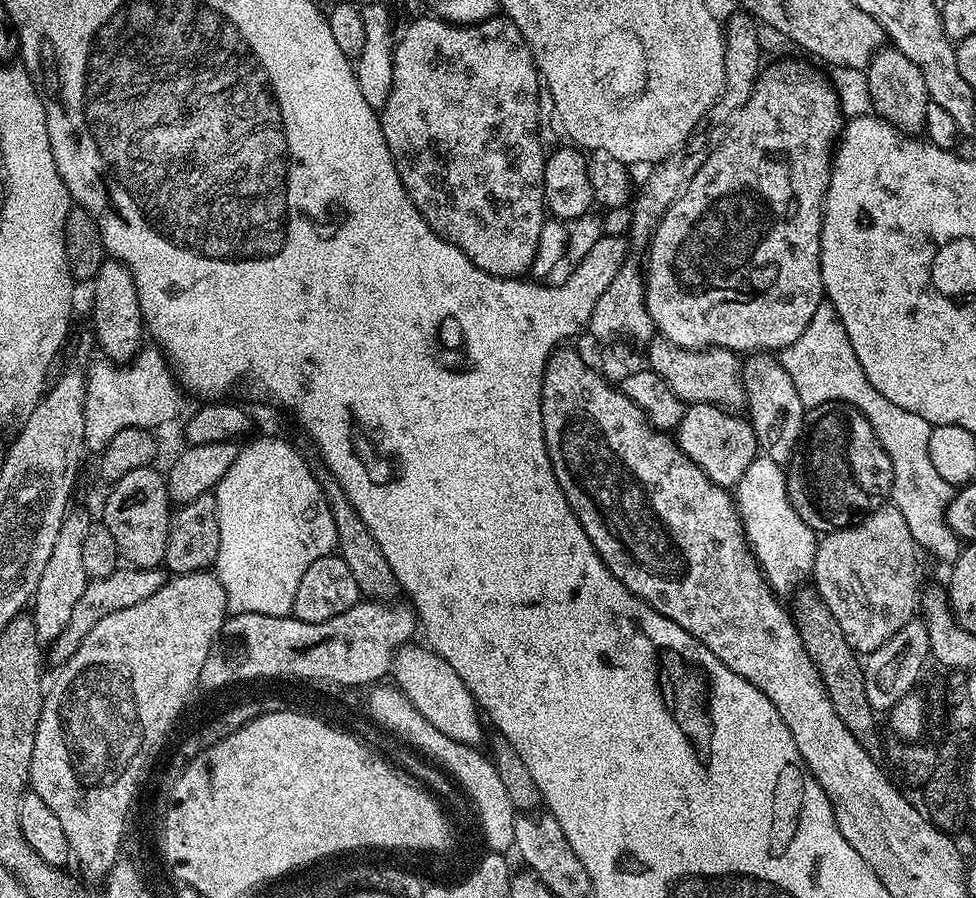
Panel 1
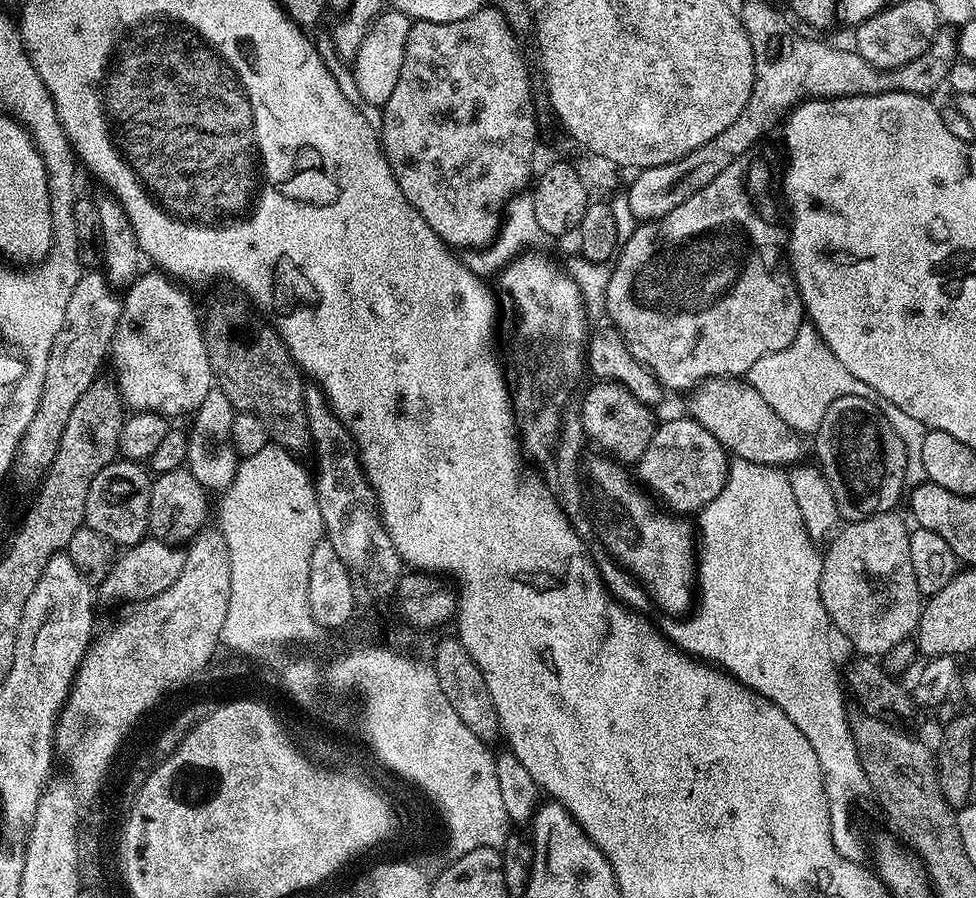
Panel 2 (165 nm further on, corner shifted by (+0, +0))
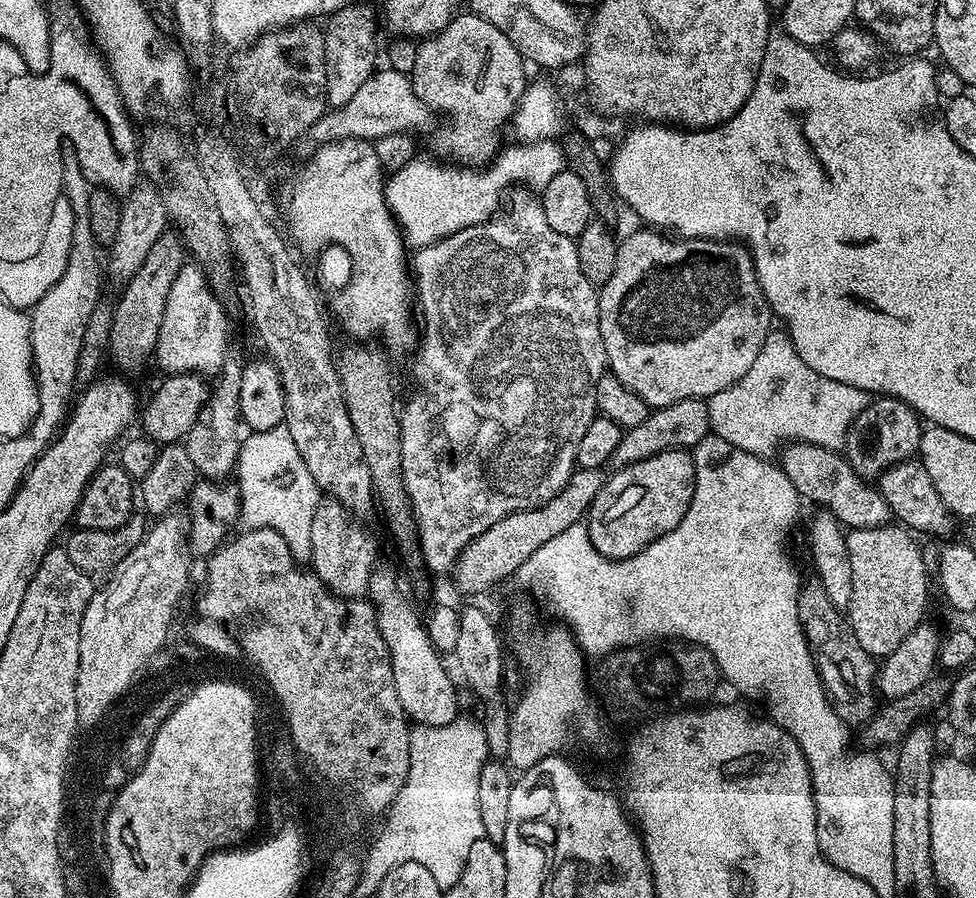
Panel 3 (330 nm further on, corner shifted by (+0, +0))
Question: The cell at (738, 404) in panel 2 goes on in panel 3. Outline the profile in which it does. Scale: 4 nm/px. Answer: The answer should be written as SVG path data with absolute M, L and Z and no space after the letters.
M792 442L783 449L783 452L784 457L779 457L778 463L783 468L786 478L790 478L790 482L794 482L794 490L798 490L798 494L805 501L813 500L814 503L820 504L816 506L819 506L823 511L832 512L834 518L839 520L845 529L882 528L893 519L890 506L882 498L879 487L873 486L869 481L859 476L839 451L813 444Z

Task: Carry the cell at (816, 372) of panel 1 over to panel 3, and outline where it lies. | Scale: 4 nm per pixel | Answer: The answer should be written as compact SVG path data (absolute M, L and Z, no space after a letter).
M773 330L762 342L762 350L758 350L750 370L734 386L707 397L706 403L708 427L715 436L726 438L738 450L768 458L785 442L843 449L848 428L866 410L870 396L854 386L846 386L846 382L822 378L822 374L810 370L798 350L794 350L787 331Z

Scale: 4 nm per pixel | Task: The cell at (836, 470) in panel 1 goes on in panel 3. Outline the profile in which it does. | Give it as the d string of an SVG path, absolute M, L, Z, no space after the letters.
M880 396L868 403L858 418L854 418L842 452L848 465L864 480L872 482L892 465L913 459L920 451L921 433L922 417L908 403L894 396Z

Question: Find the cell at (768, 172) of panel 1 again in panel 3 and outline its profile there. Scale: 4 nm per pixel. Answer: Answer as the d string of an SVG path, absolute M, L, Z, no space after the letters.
M644 230L648 232L632 232L628 237L619 241L620 249L618 250L618 262L614 265L614 274L610 274L610 278L599 289L600 297L600 333L602 334L602 342L604 343L604 358L607 367L610 369L611 375L618 378L618 382L622 382L622 386L629 388L638 398L648 403L649 409L655 410L665 408L674 402L682 402L683 400L704 400L709 396L718 394L718 390L726 390L730 386L734 386L734 382L738 382L738 378L742 378L742 374L746 374L746 370L750 370L750 366L754 363L754 358L758 358L758 350L762 350L762 342L766 342L768 333L773 331L774 313L772 307L768 305L768 300L762 294L762 286L758 282L758 274L756 267L752 261L752 253L739 242L731 240L693 240L691 238L669 238L667 235L661 234L656 230Z

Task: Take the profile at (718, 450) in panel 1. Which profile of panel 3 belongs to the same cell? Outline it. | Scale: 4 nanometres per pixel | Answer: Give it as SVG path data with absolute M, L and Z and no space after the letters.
M671 448L642 462L616 468L613 473L588 507L586 523L590 542L594 542L598 554L611 560L625 560L682 522L686 510L690 510L690 498L694 498L696 471L691 451Z

